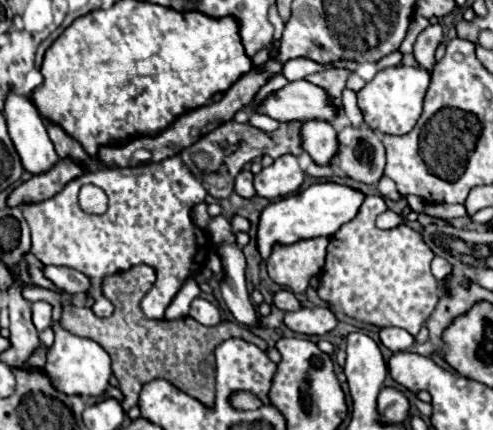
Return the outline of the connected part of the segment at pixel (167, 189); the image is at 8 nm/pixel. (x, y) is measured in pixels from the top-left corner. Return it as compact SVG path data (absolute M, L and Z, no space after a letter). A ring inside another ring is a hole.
M171 156L171 158L165 158L161 162L149 162L149 164L143 164L137 168L121 168L119 174L79 176L79 178L71 180L53 198L37 202L37 204L21 204L21 210L23 210L23 216L29 224L29 228L31 228L31 252L43 264L69 266L69 268L75 268L75 270L87 274L91 278L91 288L93 288L89 294L95 298L93 312L101 318L113 314L113 304L105 298L105 294L101 290L103 278L119 274L119 272L127 272L129 268L139 266L139 264L153 266L157 270L157 282L143 296L141 310L147 318L159 320L159 318L163 318L165 308L169 306L169 302L173 300L177 290L181 288L183 280L195 276L195 272L203 268L205 258L209 254L209 246L211 246L209 236L201 228L197 228L191 220L193 206L203 202L205 196L207 196L205 188L189 172L189 168L181 162L181 158ZM85 184L99 186L109 196L109 208L105 214L97 216L97 214L87 214L81 210L81 206L77 202L77 194L79 194L81 186L85 186Z

